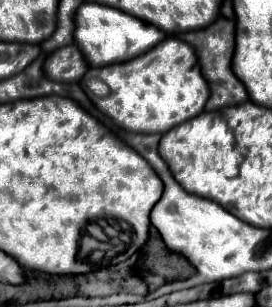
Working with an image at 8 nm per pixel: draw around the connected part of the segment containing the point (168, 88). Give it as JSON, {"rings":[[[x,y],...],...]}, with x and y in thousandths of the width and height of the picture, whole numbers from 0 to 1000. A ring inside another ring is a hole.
{"rings":[[[610,121],[537,179],[463,205],[331,225],[301,251],[294,277],[382,375],[397,375],[434,414],[493,433],[610,433],[632,414],[735,375],[772,316],[772,283],[757,257],[743,257],[743,225],[728,218],[728,179],[713,179],[713,153],[699,153],[684,134],[662,134],[654,121]],[[338,251],[375,257],[397,277],[364,293],[401,296],[401,309],[379,303],[375,316],[353,316],[324,290],[324,264]]]}

